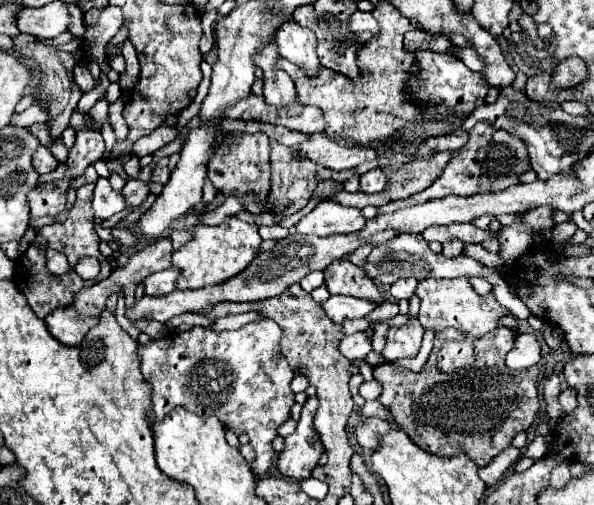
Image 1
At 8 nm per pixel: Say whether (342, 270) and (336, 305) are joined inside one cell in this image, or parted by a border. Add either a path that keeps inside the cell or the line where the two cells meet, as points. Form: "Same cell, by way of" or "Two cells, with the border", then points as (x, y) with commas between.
Two cells, with the border (331, 295), (343, 295), (357, 297), (358, 299), (370, 300), (372, 303), (374, 303), (375, 308)

